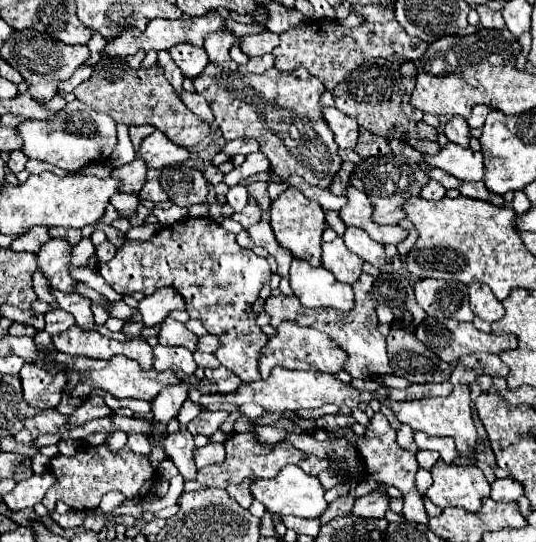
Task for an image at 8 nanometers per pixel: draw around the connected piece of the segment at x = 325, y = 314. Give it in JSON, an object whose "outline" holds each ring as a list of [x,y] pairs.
{"outline":[[[361,275],[357,279],[357,287],[355,287],[355,305],[349,313],[345,311],[337,311],[337,309],[307,309],[301,305],[301,301],[295,295],[277,295],[277,297],[269,297],[265,299],[263,307],[265,313],[271,317],[271,325],[277,327],[283,321],[295,321],[303,327],[313,327],[319,329],[323,333],[327,333],[339,347],[343,347],[349,353],[345,371],[351,377],[377,377],[377,375],[389,375],[392,373],[391,365],[389,365],[389,357],[387,357],[387,349],[385,349],[385,337],[377,331],[377,317],[375,317],[375,299],[371,299],[367,293],[371,291],[373,285],[373,277],[371,275]]]}

